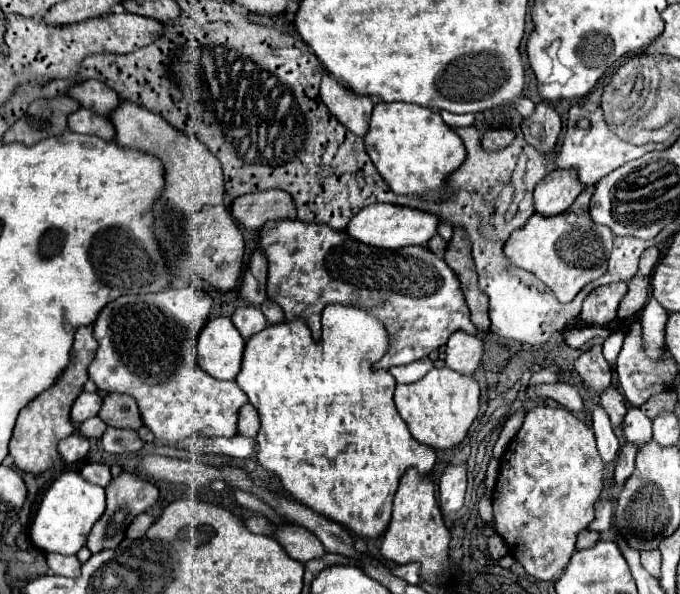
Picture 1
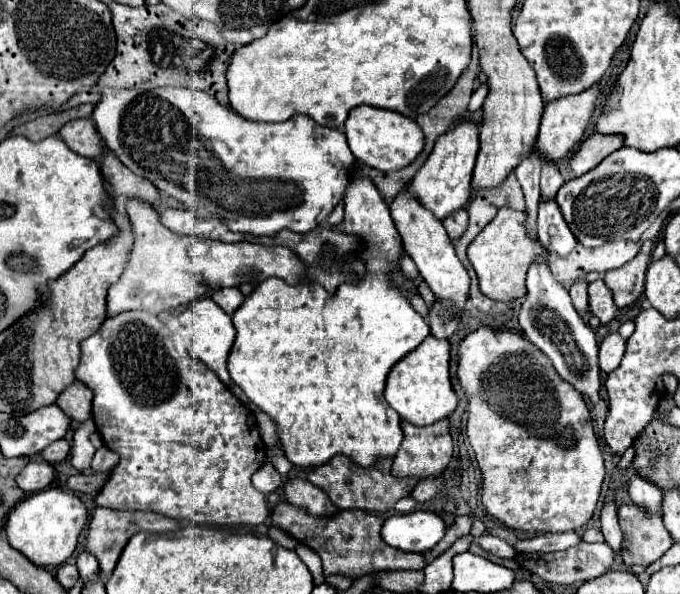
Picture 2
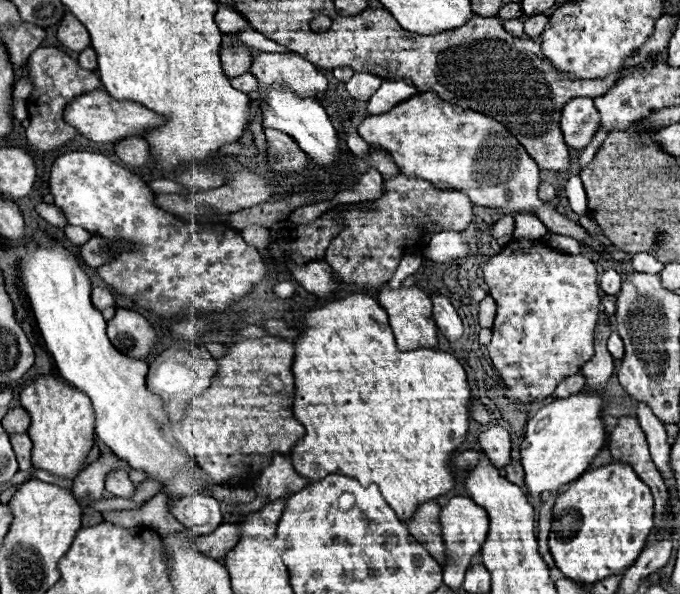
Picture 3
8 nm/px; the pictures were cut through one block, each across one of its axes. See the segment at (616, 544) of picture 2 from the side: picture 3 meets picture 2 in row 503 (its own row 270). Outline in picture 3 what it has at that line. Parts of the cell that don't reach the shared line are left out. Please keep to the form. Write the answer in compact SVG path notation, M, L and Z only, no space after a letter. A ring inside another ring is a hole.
M606 270L602 274L600 288L604 290L604 294L618 294L620 286L622 286L622 278L620 278L620 274L616 270Z

